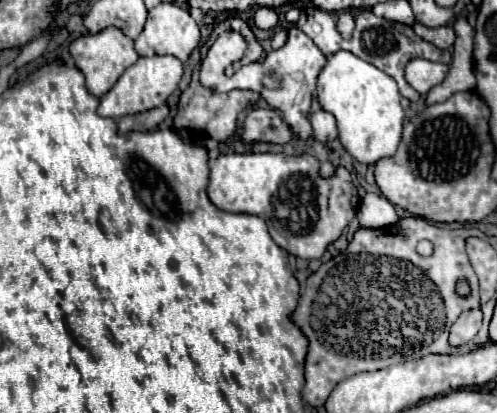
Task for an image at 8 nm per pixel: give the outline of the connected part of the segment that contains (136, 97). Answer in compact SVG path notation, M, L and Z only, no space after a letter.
M154 55L154 57L140 57L134 65L130 65L122 77L116 81L116 85L100 99L98 115L118 119L122 115L134 115L144 113L148 109L160 107L166 103L166 99L174 93L182 77L182 63L176 57L170 55Z

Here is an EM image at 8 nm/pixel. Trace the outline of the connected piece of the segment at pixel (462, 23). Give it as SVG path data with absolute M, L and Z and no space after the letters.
M464 17L456 19L454 31L456 31L456 43L454 43L454 55L452 55L450 71L440 85L430 89L430 93L426 95L426 105L446 101L452 93L470 91L470 89L476 87L476 77L474 77L474 71L472 71L474 31Z

